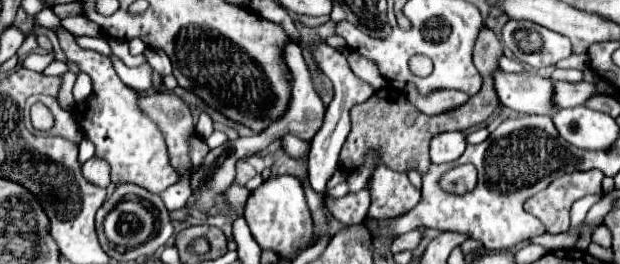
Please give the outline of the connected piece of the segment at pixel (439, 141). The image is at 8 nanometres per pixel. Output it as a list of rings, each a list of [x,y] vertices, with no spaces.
[[[464,132],[436,134],[430,142],[430,160],[434,164],[452,162],[464,152],[464,148],[466,148],[466,134]]]

